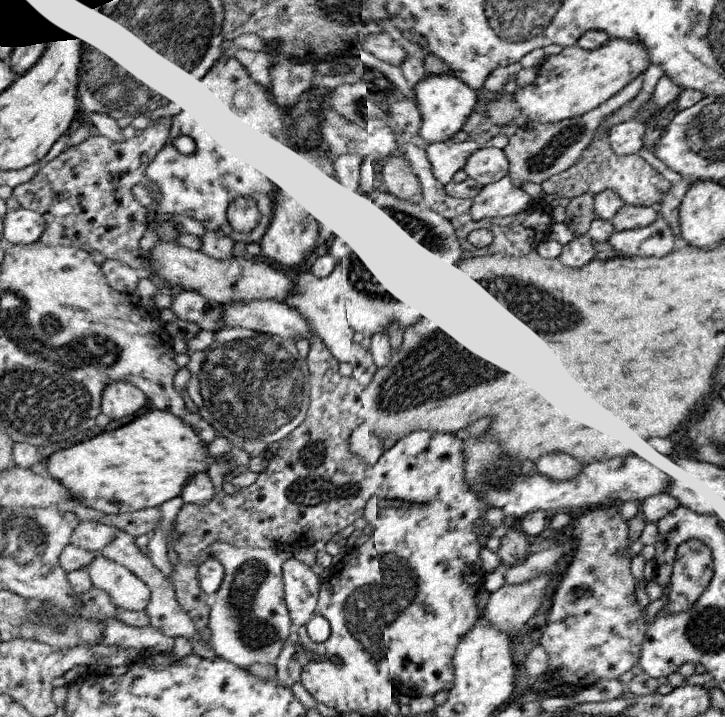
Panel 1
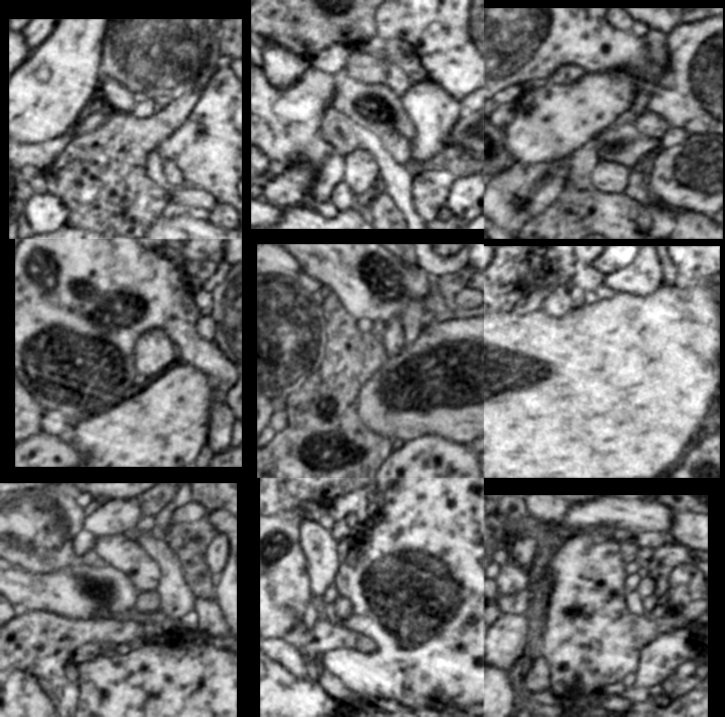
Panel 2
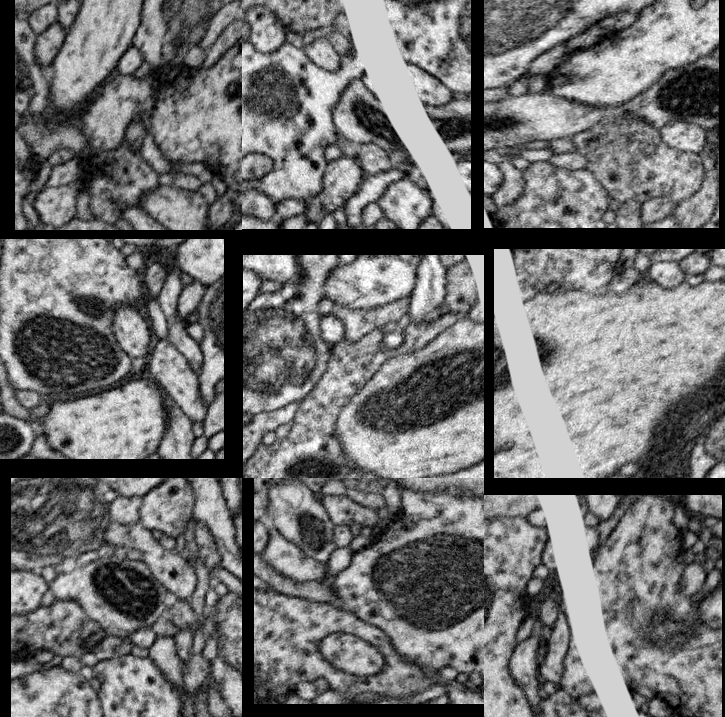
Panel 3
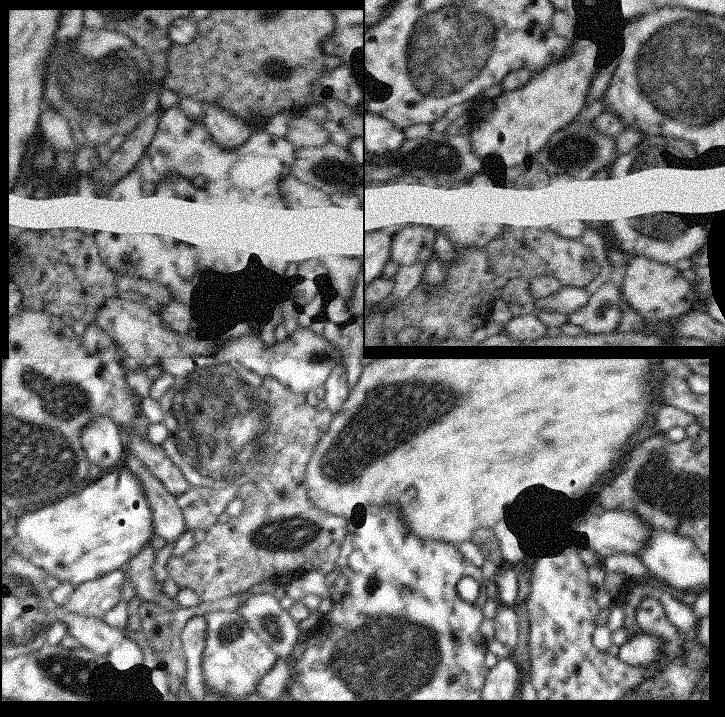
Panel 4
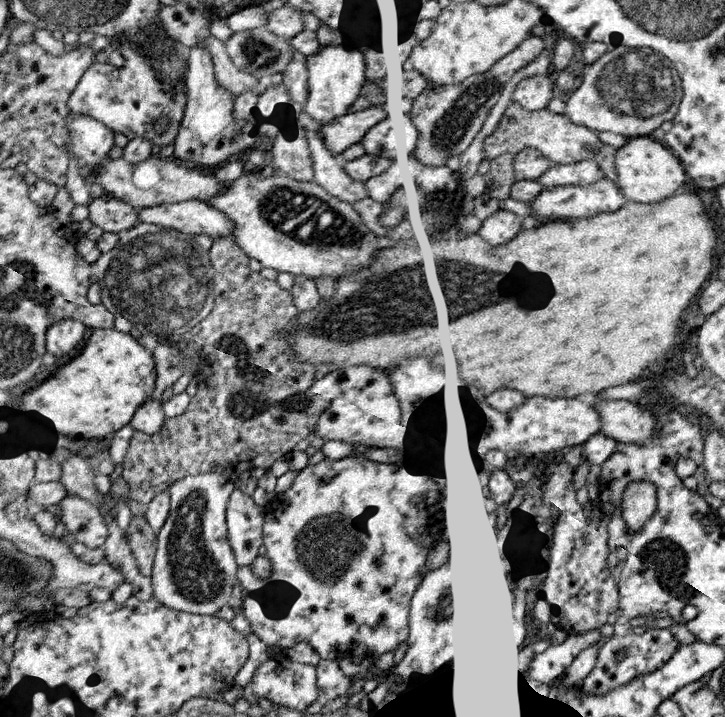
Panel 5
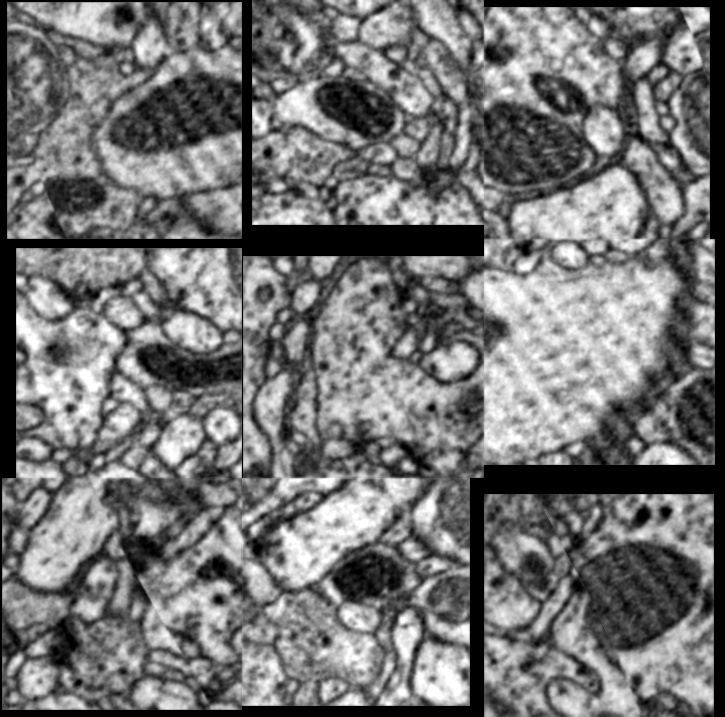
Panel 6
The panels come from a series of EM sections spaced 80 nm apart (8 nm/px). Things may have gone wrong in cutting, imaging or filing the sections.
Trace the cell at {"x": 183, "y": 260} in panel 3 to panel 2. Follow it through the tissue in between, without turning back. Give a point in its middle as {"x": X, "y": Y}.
{"x": 262, "y": 258}

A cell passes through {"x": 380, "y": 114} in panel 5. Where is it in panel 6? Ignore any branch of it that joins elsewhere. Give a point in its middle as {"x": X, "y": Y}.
{"x": 182, "y": 438}

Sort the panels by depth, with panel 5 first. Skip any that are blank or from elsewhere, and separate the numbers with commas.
5, 1, 2, 4, 6, 3

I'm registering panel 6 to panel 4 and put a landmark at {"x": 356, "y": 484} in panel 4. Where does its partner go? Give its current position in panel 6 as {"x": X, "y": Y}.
{"x": 162, "y": 157}

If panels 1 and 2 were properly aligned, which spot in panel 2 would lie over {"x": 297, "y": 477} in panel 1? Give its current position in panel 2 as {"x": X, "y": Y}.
{"x": 313, "y": 436}

